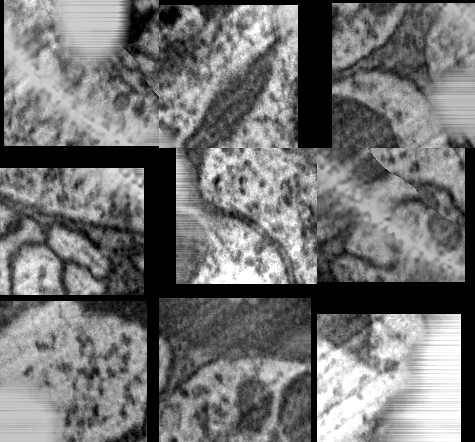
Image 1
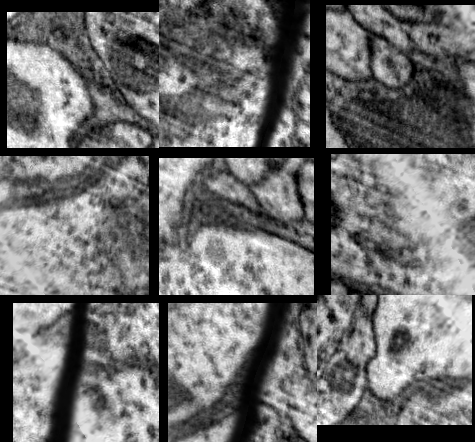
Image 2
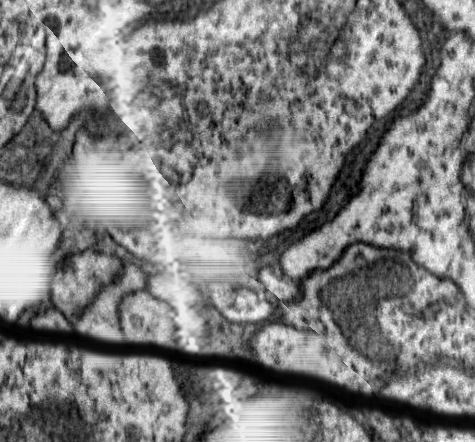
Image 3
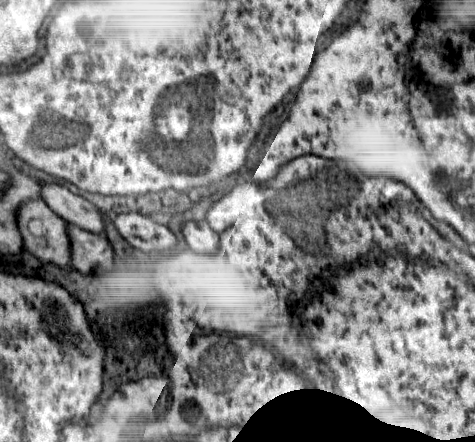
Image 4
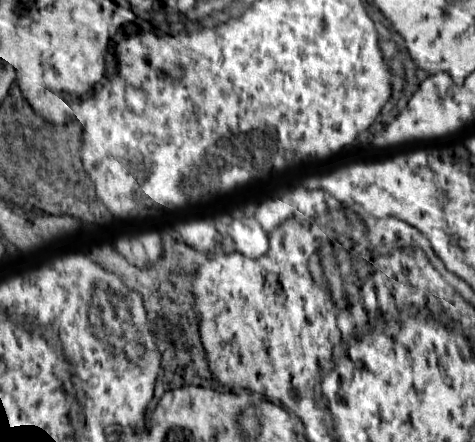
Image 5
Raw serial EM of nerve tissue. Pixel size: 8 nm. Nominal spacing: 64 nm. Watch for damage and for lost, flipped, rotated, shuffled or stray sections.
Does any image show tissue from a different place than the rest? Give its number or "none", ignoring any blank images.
none

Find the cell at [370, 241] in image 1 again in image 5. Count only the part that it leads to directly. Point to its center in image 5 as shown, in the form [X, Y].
[246, 236]

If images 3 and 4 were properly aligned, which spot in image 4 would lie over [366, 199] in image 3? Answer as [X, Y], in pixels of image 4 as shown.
[311, 116]

